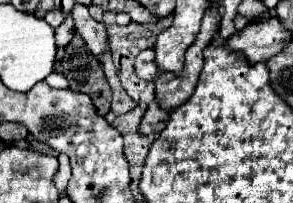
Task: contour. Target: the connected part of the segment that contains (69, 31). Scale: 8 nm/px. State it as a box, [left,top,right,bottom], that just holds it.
[55,16,75,48]

